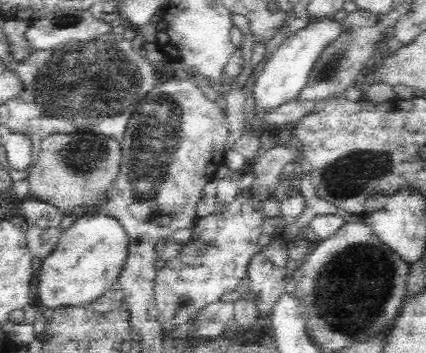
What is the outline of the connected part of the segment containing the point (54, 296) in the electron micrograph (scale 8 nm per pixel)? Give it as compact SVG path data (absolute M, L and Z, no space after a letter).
M85 213L68 229L58 232L60 239L54 249L41 259L38 283L33 288L34 302L49 313L58 308L87 308L116 287L126 263L129 241L116 219L100 213Z

